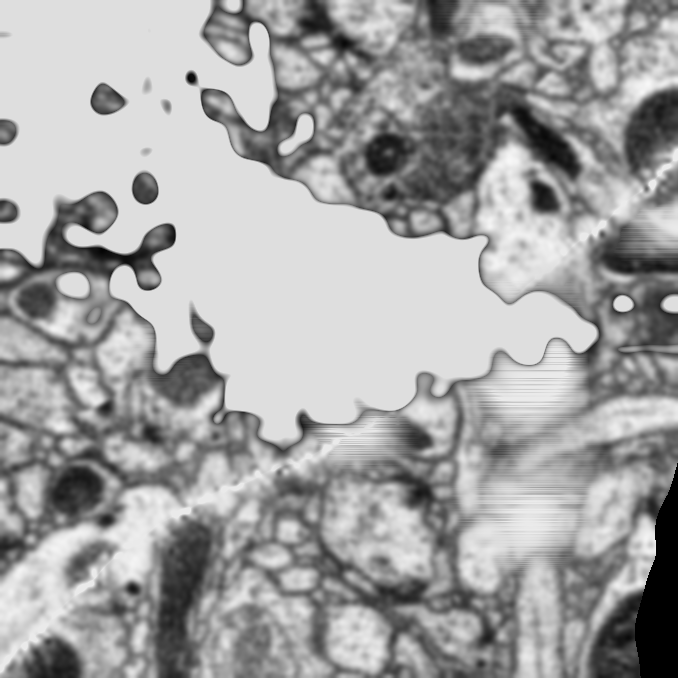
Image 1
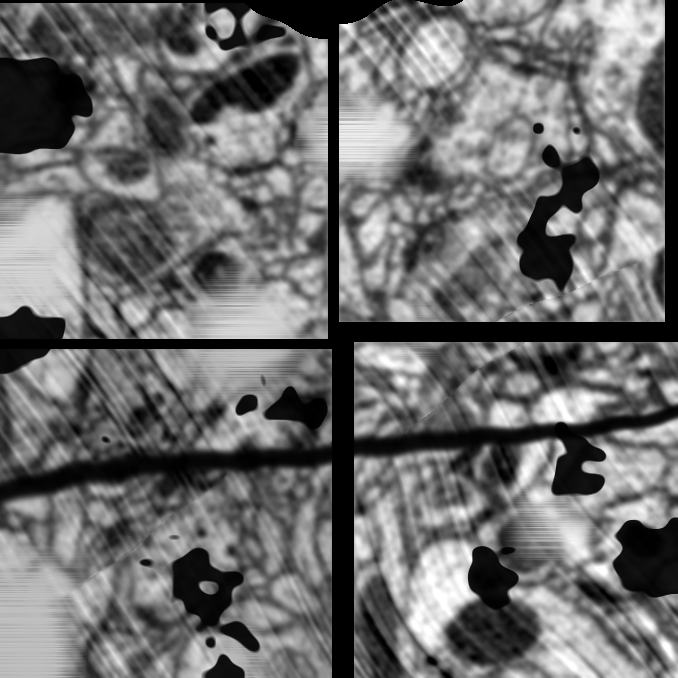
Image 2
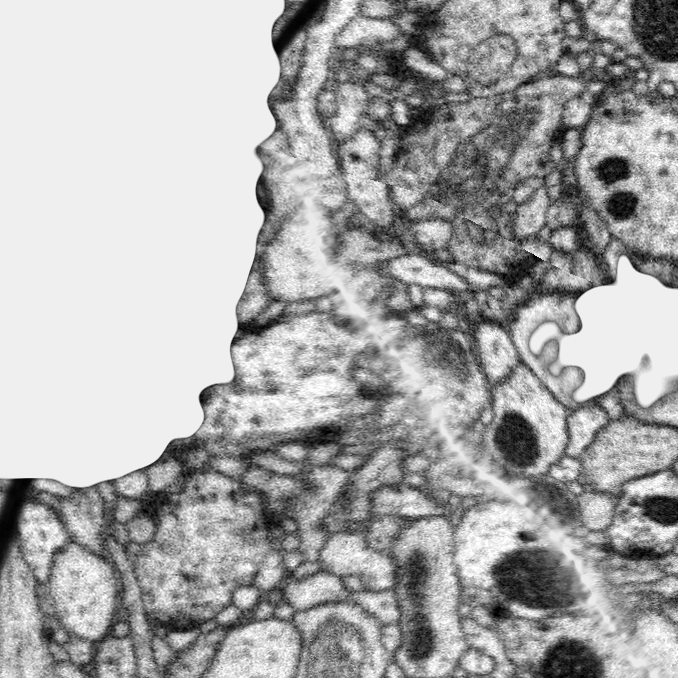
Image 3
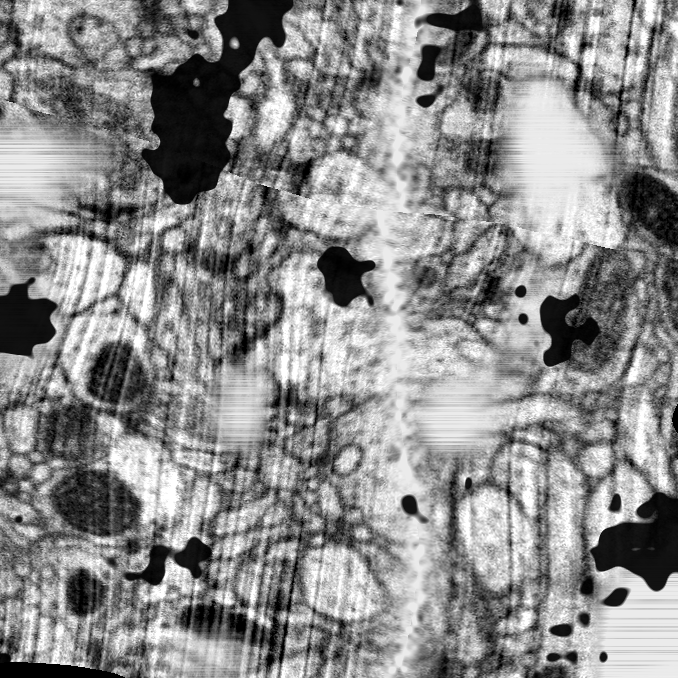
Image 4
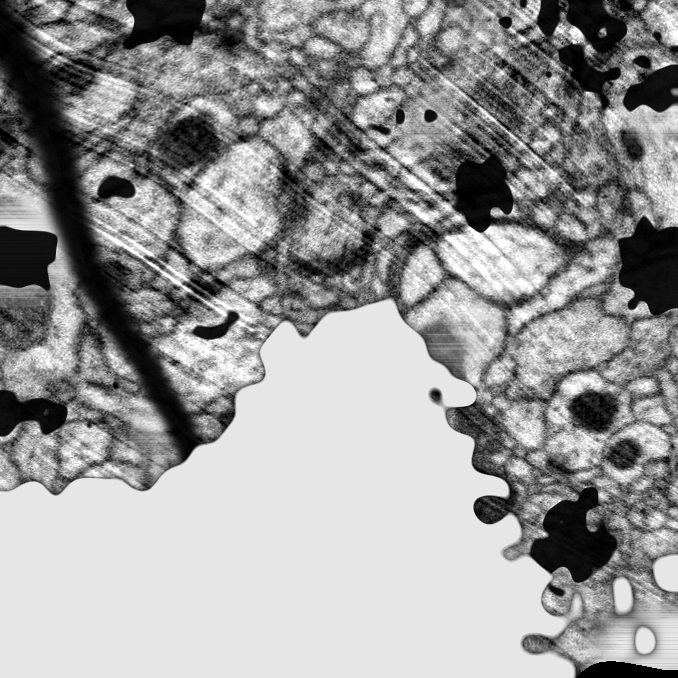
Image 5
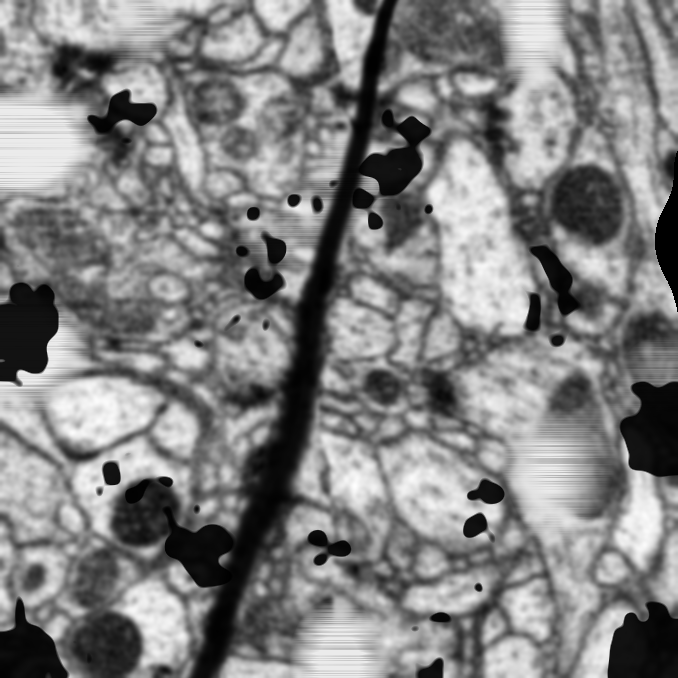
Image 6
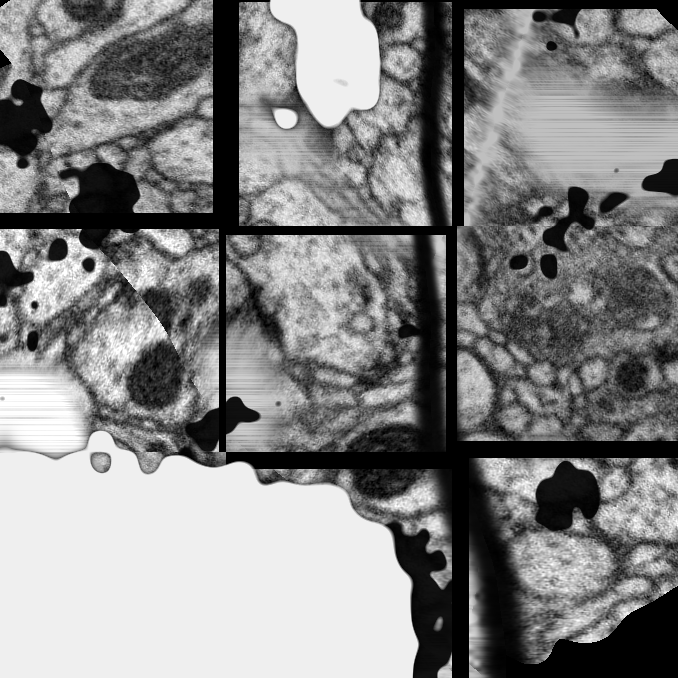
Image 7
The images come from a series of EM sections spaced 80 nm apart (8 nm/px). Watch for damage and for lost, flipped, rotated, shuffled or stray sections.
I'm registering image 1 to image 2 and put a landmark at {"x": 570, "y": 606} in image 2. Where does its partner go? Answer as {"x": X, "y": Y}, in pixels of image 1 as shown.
{"x": 31, "y": 559}

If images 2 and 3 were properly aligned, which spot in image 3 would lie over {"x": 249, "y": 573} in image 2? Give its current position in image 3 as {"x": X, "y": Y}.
{"x": 280, "y": 556}

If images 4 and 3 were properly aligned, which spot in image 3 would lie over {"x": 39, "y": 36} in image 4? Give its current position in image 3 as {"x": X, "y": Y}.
{"x": 540, "y": 58}

